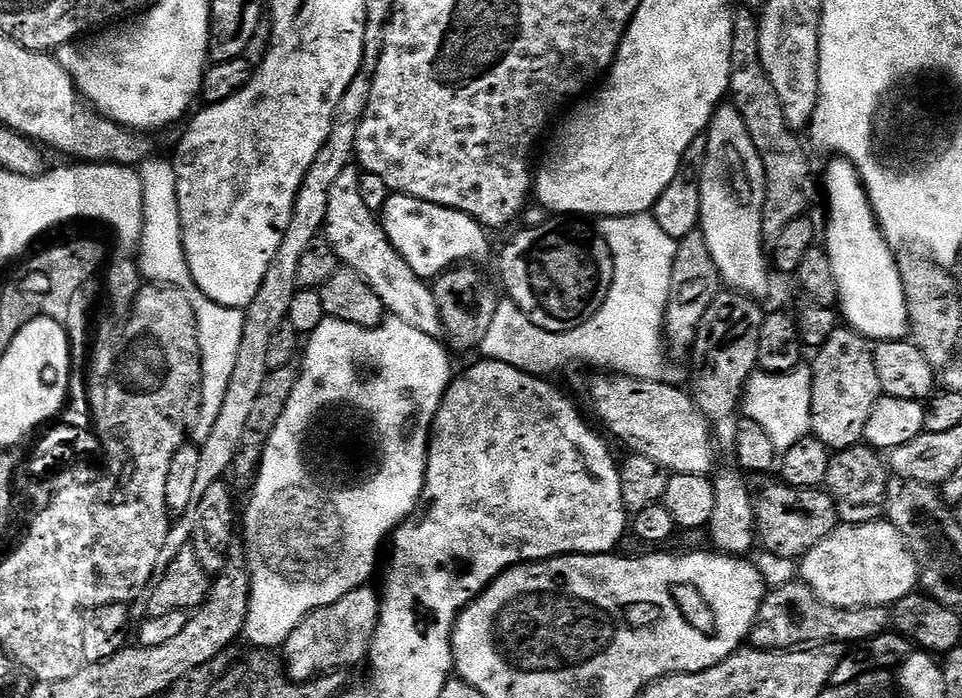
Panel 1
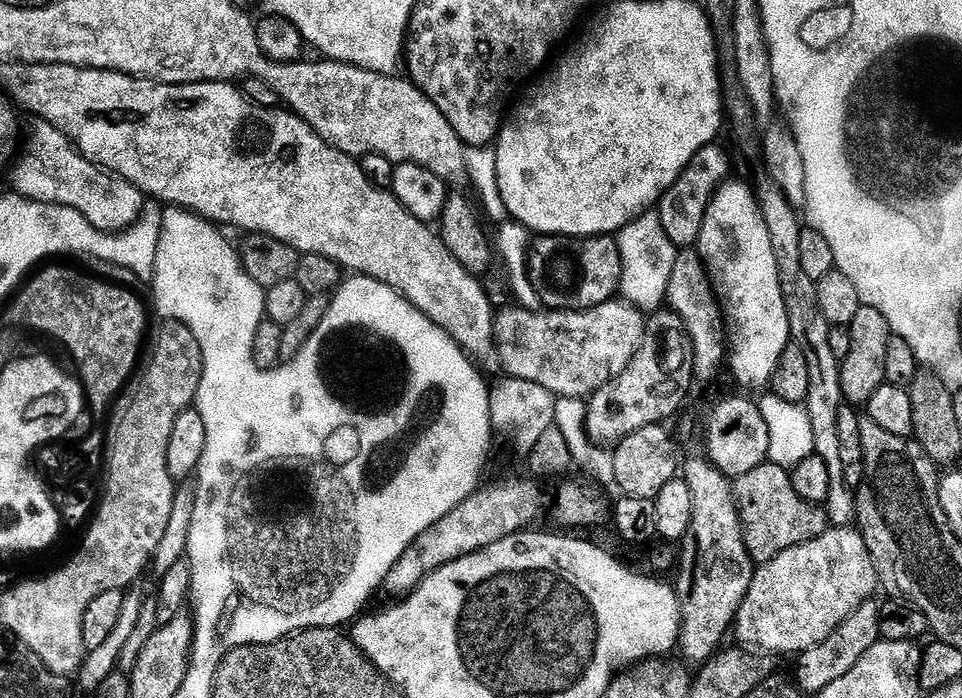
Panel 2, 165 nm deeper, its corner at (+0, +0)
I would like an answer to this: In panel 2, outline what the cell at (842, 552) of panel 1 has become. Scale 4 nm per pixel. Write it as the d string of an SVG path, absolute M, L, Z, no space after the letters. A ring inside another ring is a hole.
M832 526L818 538L814 538L810 542L802 542L802 546L782 550L782 554L778 554L778 558L759 565L753 571L750 590L736 615L734 636L736 632L737 638L741 640L739 643L745 649L759 649L764 654L809 652L814 646L824 644L826 638L830 638L830 634L834 634L836 627L851 612L856 612L858 606L862 606L877 595L875 592L878 592L876 571L863 536L852 526Z

